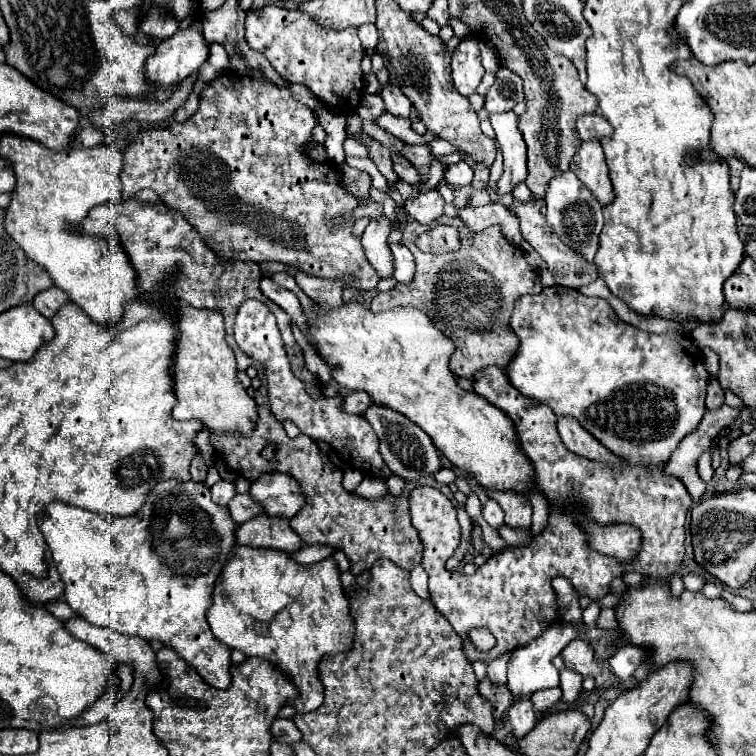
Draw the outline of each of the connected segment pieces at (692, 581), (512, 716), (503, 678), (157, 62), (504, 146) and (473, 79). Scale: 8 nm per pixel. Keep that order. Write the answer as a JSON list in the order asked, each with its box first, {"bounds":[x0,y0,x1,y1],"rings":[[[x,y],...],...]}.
[{"bounds":[683,572,705,592],"rings":[[[693,572],[685,574],[683,582],[685,582],[685,588],[691,590],[691,592],[697,592],[697,590],[701,590],[705,586],[705,578],[699,576],[699,574],[693,574]]]},{"bounds":[509,698,535,738],"rings":[[[521,698],[521,700],[513,702],[513,706],[509,708],[509,722],[513,726],[513,736],[515,738],[525,736],[533,728],[535,710],[533,710],[533,704],[531,704],[529,698]]]},{"bounds":[487,652,511,684],"rings":[[[511,652],[497,656],[497,660],[491,660],[487,666],[487,676],[493,684],[505,684],[507,682],[507,662],[511,658]]]},{"bounds":[147,28,209,86],"rings":[[[185,28],[163,40],[157,52],[147,60],[147,76],[157,86],[175,86],[183,78],[197,74],[209,58],[209,44],[203,32]]]},{"bounds":[489,110,527,194],"rings":[[[513,110],[503,114],[489,114],[489,122],[497,134],[497,142],[501,144],[501,154],[505,160],[505,172],[499,180],[499,194],[507,194],[527,176],[527,148],[517,126],[519,116]]]},{"bounds":[451,38,485,96],"rings":[[[477,38],[461,40],[461,44],[453,52],[451,68],[453,68],[455,88],[463,96],[471,96],[475,92],[475,88],[481,84],[481,78],[485,74],[485,70],[481,66]]]}]

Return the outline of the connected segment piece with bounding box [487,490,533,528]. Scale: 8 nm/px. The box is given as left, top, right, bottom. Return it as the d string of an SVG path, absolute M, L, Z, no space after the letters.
M489 492L489 498L495 498L505 512L505 524L509 528L531 528L531 502L525 496L515 492Z

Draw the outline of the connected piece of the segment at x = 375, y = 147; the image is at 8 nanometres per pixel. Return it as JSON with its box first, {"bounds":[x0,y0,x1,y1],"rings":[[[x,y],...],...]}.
{"bounds":[365,138,397,184],"rings":[[[369,138],[365,142],[367,150],[369,150],[369,158],[377,164],[379,172],[389,180],[389,184],[395,184],[397,182],[397,174],[393,172],[393,164],[391,164],[391,156],[389,156],[389,150],[383,148],[375,138]]]}

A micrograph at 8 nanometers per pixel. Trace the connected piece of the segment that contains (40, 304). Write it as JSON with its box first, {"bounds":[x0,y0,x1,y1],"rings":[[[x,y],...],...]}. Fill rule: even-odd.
{"bounds":[33,288,69,318],"rings":[[[47,288],[43,292],[39,292],[35,298],[33,298],[33,306],[47,318],[53,318],[55,312],[69,300],[69,296],[61,290],[61,288]]]}

